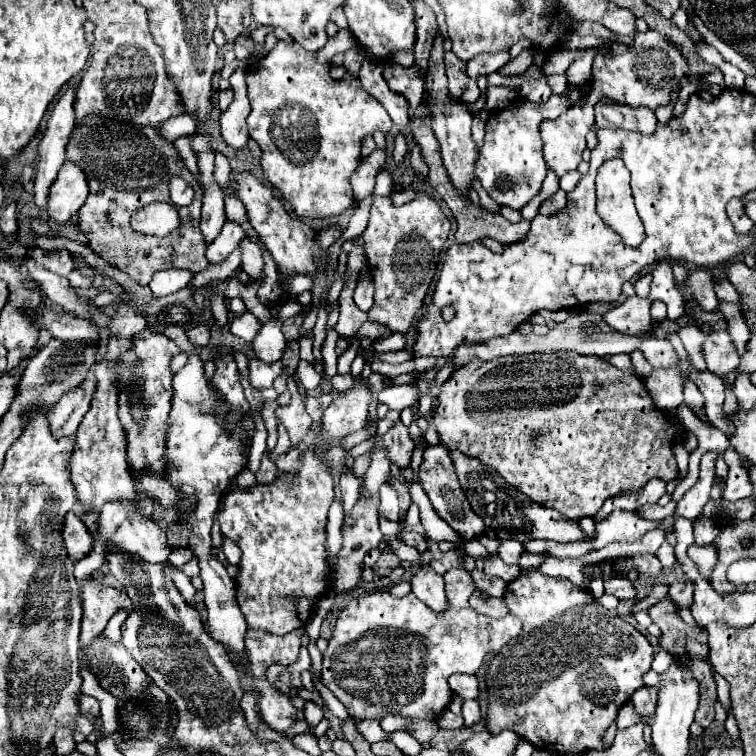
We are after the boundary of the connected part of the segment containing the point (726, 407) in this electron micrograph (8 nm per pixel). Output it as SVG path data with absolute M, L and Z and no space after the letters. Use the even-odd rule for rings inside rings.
M722 376L725 385L725 402L723 405L723 411L725 413L735 413L737 411L737 399L733 393L733 386L726 382L726 376Z

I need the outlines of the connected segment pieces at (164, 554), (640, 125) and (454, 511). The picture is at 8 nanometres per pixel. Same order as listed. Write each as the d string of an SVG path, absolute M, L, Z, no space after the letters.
M137 501L133 503L131 509L125 509L125 505L105 505L105 509L101 509L101 517L97 521L97 533L95 533L95 543L93 543L93 549L87 557L83 557L81 561L75 563L75 579L81 583L81 581L87 581L91 579L91 575L105 563L105 559L99 559L99 555L107 555L107 547L113 545L113 547L119 547L123 549L125 553L133 553L133 555L139 555L141 559L149 561L149 563L161 563L169 557L171 553L171 547L167 545L167 537L165 537L165 531L151 519L143 517L139 513L139 507L137 507Z
M601 99L595 105L595 127L653 133L655 125L655 111L649 107L631 107L625 103L621 105L611 99Z
M429 445L425 449L423 461L421 461L421 467L419 467L419 483L425 489L427 497L431 499L431 505L439 513L439 517L443 521L447 521L465 541L475 539L477 535L485 533L485 523L481 521L481 517L477 517L477 513L473 513L465 493L461 491L459 481L457 481L457 473L455 473L455 465L453 465L451 455L449 455L449 451L445 447Z

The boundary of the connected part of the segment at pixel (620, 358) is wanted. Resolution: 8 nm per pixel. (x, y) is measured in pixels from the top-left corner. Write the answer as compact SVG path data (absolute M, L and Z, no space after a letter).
M621 353L621 355L613 355L613 357L605 357L607 361L611 361L617 369L621 371L629 371L629 373L635 373L635 367L631 363L631 357L627 353Z

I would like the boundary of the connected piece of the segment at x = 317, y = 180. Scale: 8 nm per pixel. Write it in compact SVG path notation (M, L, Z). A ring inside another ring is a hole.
M339 31L335 37L319 51L305 51L299 43L277 41L277 45L253 67L245 69L247 93L251 101L251 113L247 117L249 137L255 139L261 147L261 167L267 181L281 191L289 207L297 217L331 217L343 213L353 205L353 191L349 177L355 173L361 161L361 139L380 130L386 134L393 122L384 107L373 97L363 91L357 75L345 73L343 81L335 81L329 75L329 61L333 55L351 49L357 45L351 31Z

